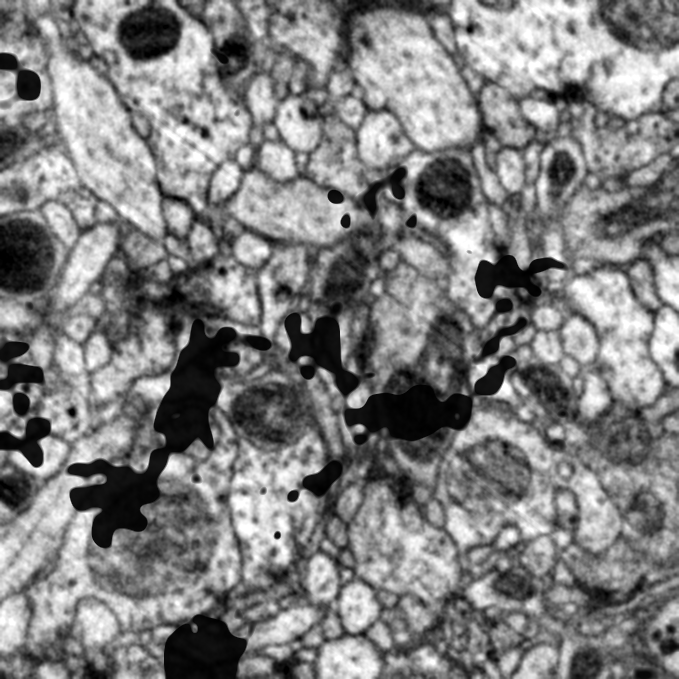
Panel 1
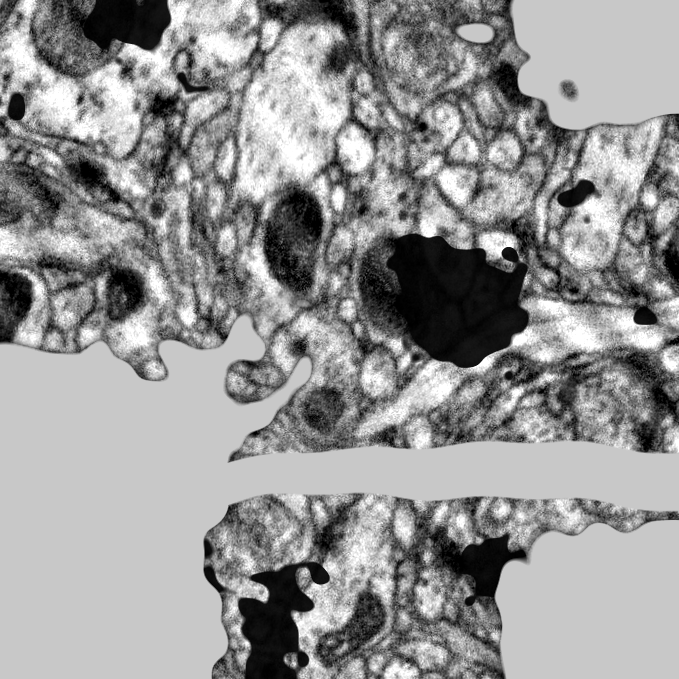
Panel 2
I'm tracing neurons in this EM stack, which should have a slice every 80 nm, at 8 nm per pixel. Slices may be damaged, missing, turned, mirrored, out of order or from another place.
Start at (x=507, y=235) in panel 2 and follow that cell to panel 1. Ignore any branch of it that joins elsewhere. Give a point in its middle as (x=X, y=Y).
(x=251, y=249)

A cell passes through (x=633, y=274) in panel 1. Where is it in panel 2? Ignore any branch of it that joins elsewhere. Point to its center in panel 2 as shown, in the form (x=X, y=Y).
(x=69, y=307)

